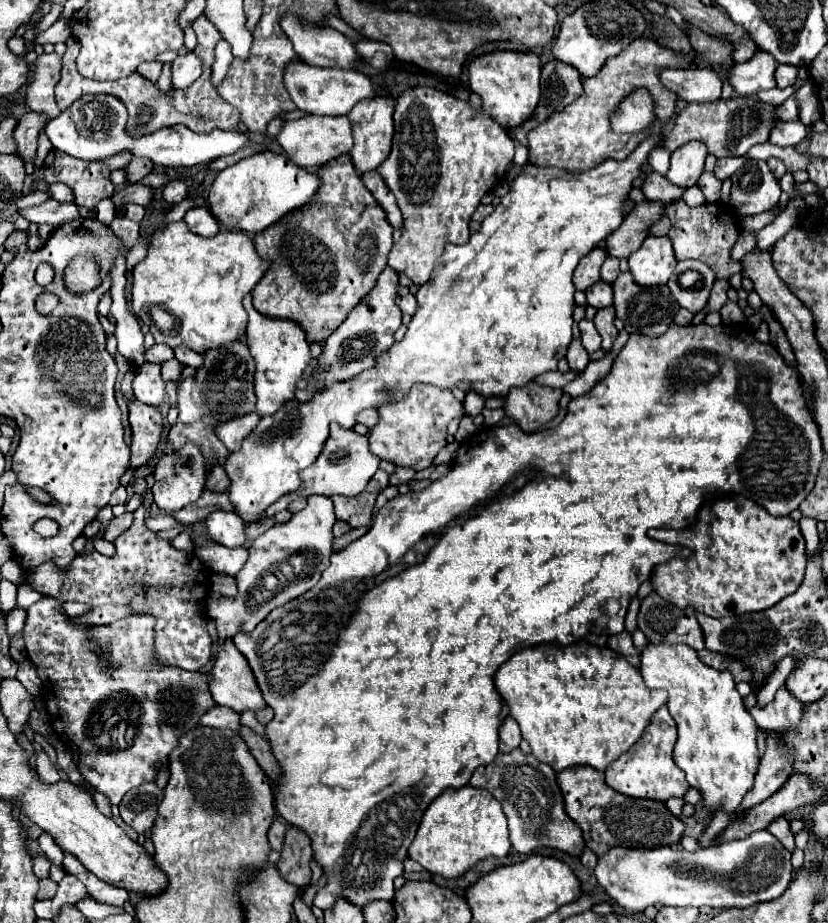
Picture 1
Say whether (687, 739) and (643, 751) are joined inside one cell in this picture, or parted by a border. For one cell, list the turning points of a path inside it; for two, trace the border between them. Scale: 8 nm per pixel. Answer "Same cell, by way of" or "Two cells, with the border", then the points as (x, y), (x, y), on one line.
Two cells, with the border (667, 705), (676, 723), (678, 733), (677, 742), (673, 749), (673, 759), (684, 771), (686, 780), (691, 787)

